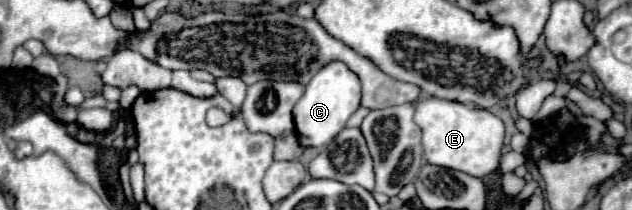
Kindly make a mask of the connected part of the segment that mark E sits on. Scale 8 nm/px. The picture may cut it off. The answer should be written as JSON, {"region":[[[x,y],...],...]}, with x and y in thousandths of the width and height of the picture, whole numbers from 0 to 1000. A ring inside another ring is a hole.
{"region":[[[666,462],[657,490],[657,586],[666,605],[669,729],[682,786],[723,805],[748,843],[767,843],[786,805],[799,614],[796,576],[771,519],[691,462]]]}

